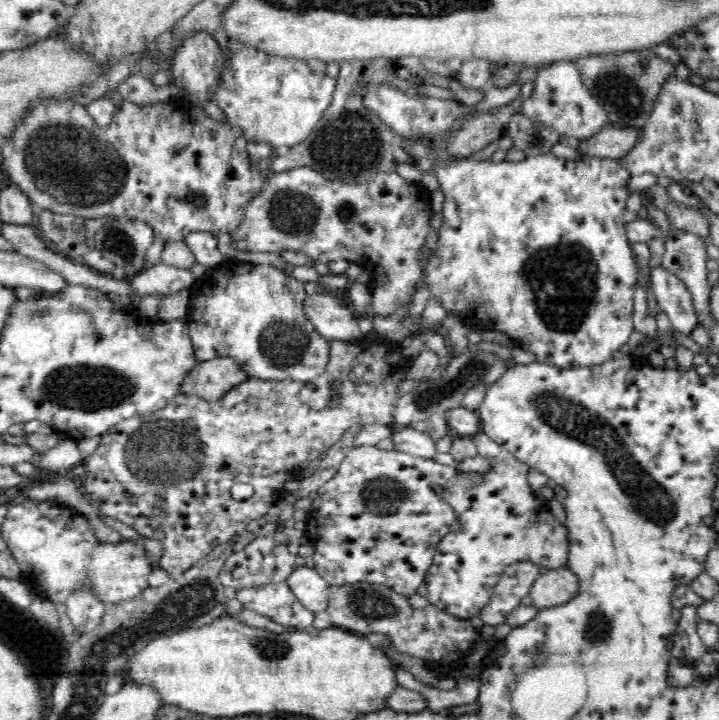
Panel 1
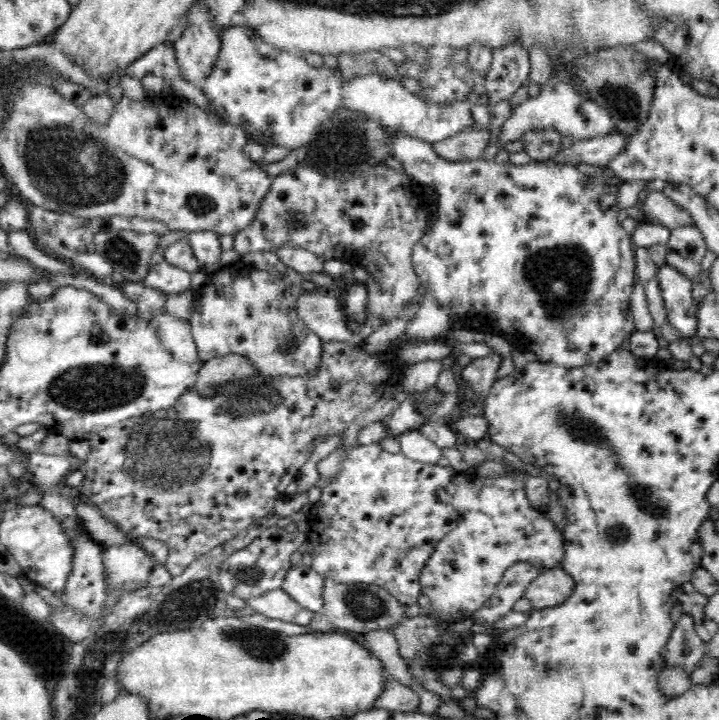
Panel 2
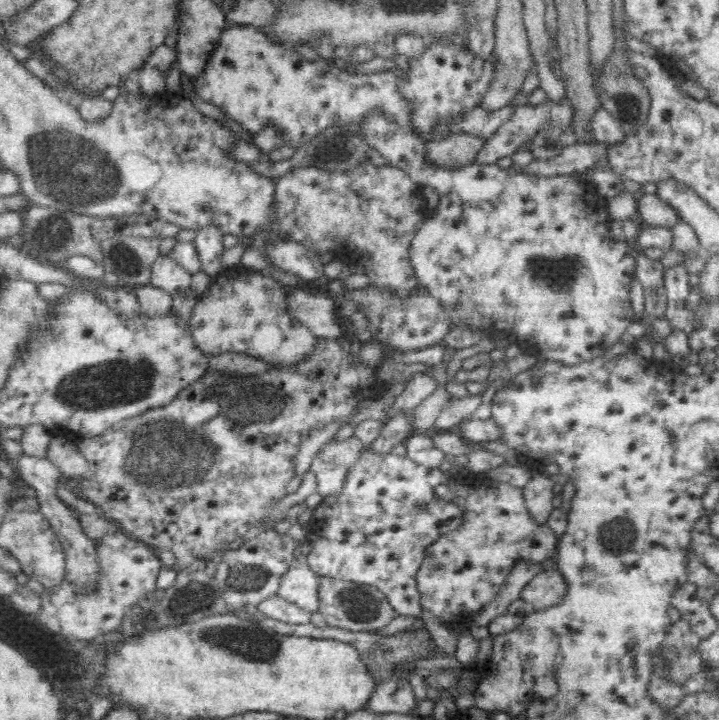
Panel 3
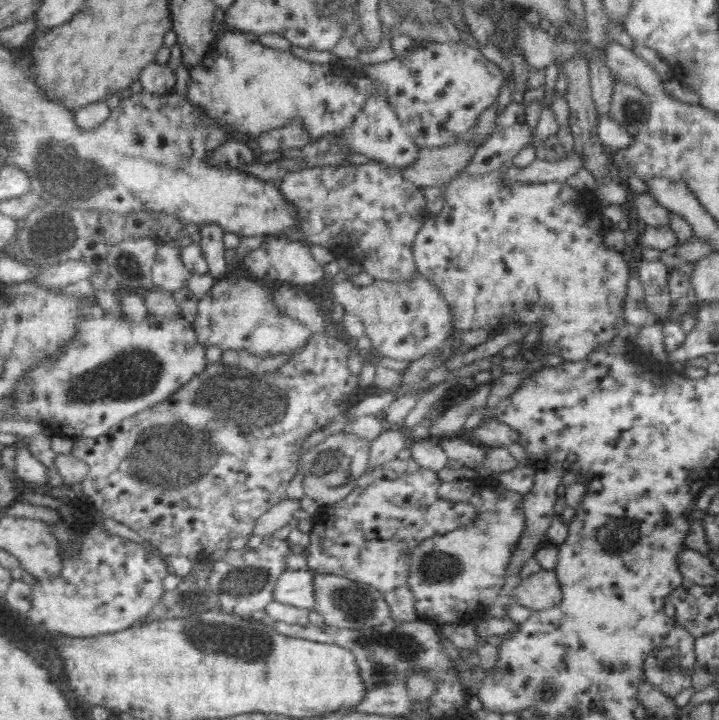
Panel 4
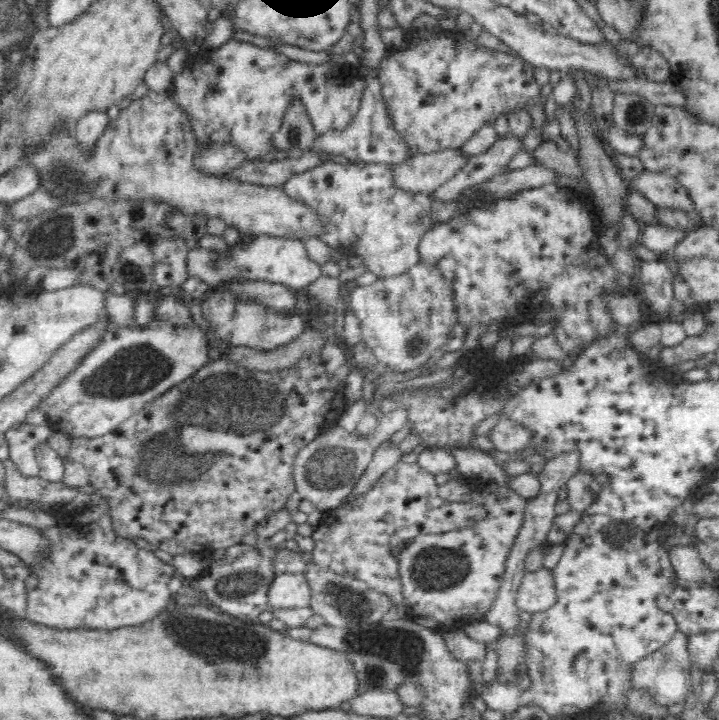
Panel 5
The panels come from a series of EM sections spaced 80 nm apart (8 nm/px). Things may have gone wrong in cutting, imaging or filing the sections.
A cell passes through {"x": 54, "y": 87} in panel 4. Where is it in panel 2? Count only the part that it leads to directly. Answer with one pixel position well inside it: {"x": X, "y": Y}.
{"x": 126, "y": 12}

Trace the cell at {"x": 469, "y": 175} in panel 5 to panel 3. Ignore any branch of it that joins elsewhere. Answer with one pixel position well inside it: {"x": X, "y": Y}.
{"x": 528, "y": 121}

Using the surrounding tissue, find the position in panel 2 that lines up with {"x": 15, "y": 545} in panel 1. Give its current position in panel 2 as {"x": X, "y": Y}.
{"x": 15, "y": 545}

